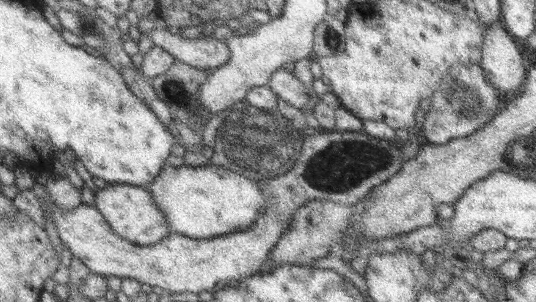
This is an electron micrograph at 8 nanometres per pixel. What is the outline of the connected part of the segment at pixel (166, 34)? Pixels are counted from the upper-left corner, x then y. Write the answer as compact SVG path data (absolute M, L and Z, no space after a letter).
M154 29L141 34L149 35L151 43L167 51L175 60L200 70L214 70L229 57L225 42L213 35L200 34L197 38L181 37L172 29Z

